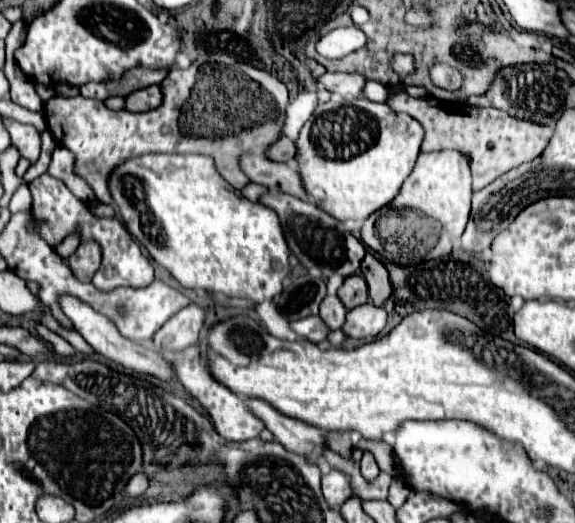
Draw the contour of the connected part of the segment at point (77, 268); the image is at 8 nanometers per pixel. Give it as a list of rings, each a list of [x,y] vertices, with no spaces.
[[[94,240],[82,242],[78,250],[68,258],[70,270],[80,278],[80,282],[90,282],[94,272],[100,268],[100,246]]]

